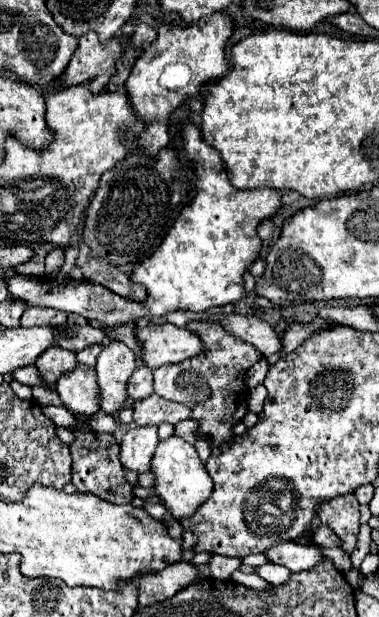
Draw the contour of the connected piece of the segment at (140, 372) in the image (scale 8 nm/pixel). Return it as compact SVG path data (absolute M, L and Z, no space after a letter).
M138 366L128 380L128 396L132 400L142 400L142 398L148 398L150 394L154 394L152 370L148 370L146 366Z

